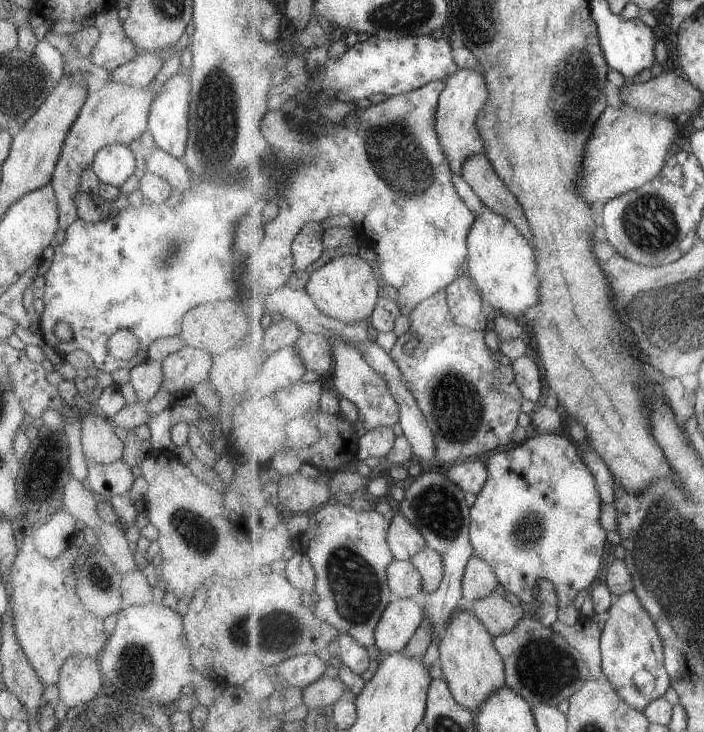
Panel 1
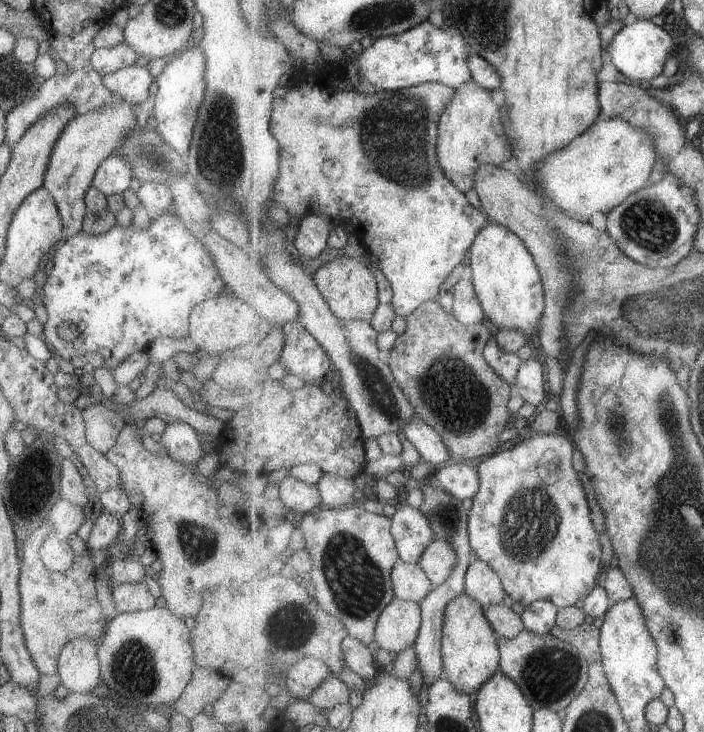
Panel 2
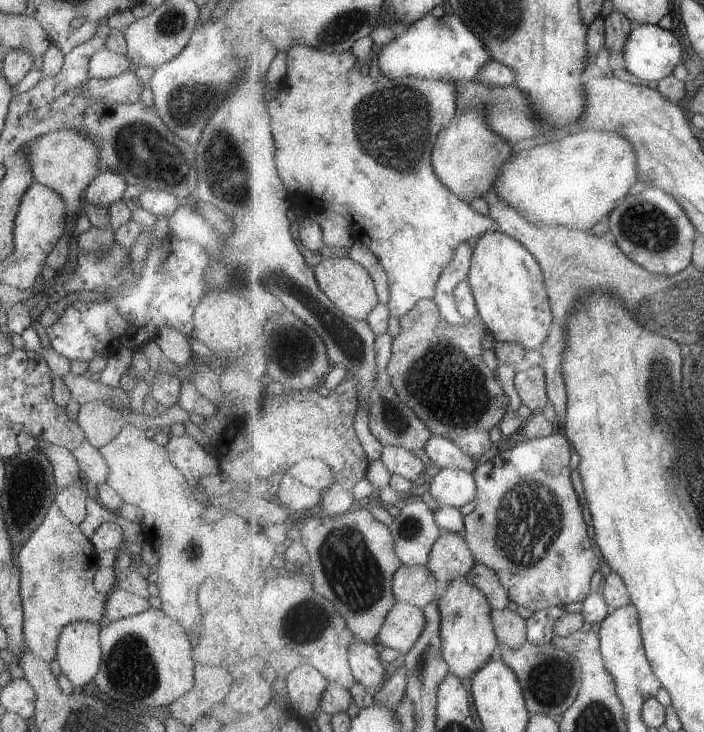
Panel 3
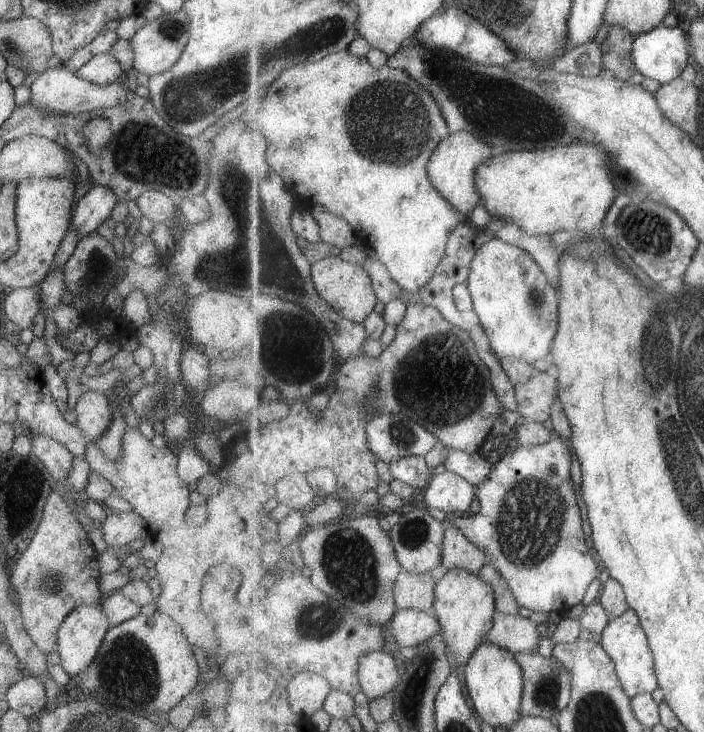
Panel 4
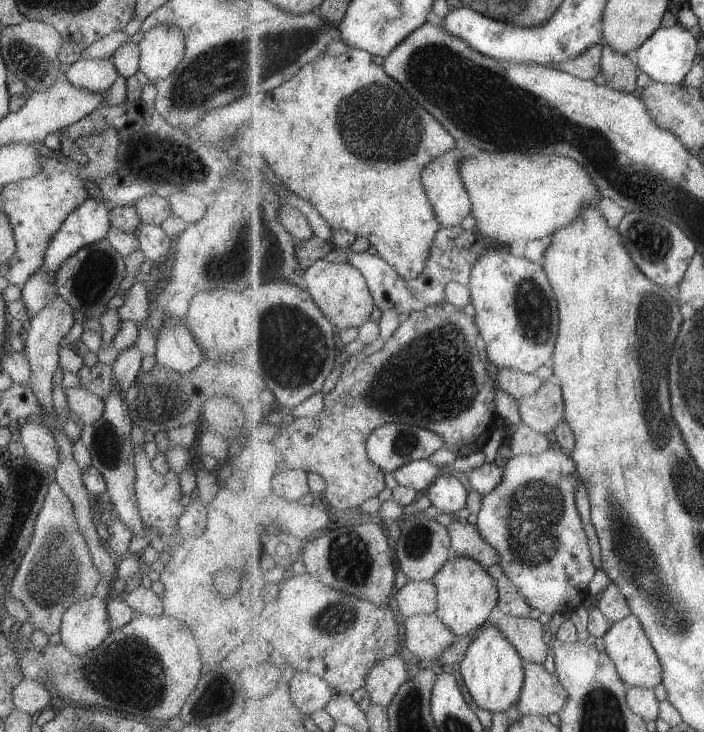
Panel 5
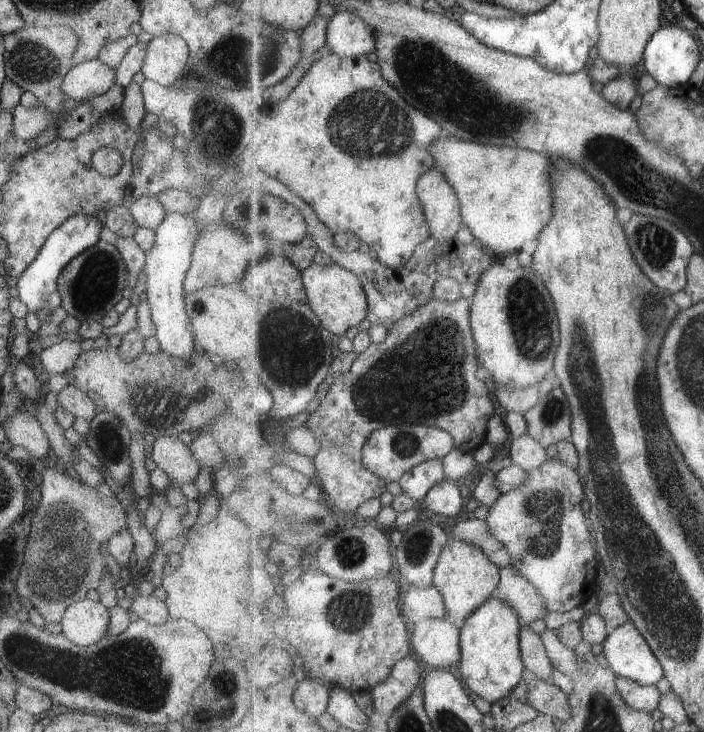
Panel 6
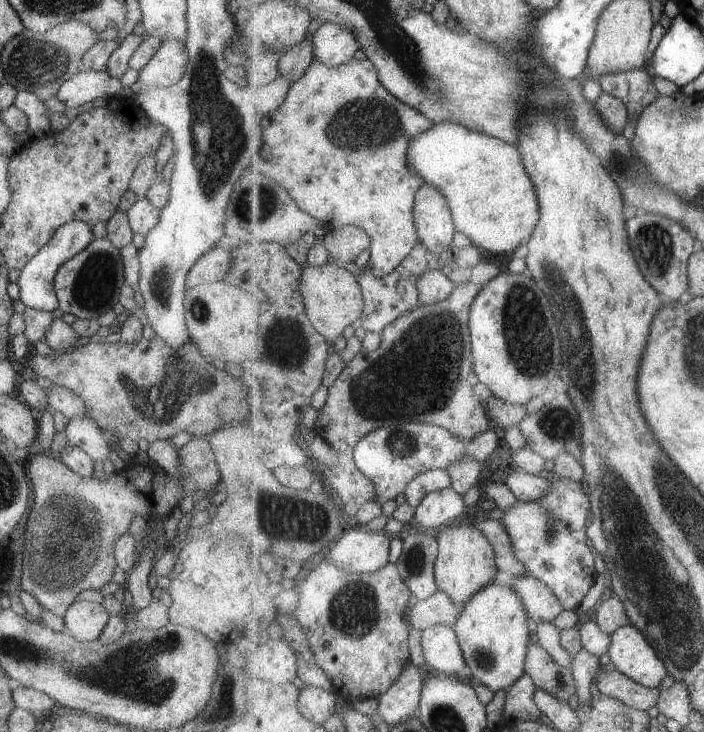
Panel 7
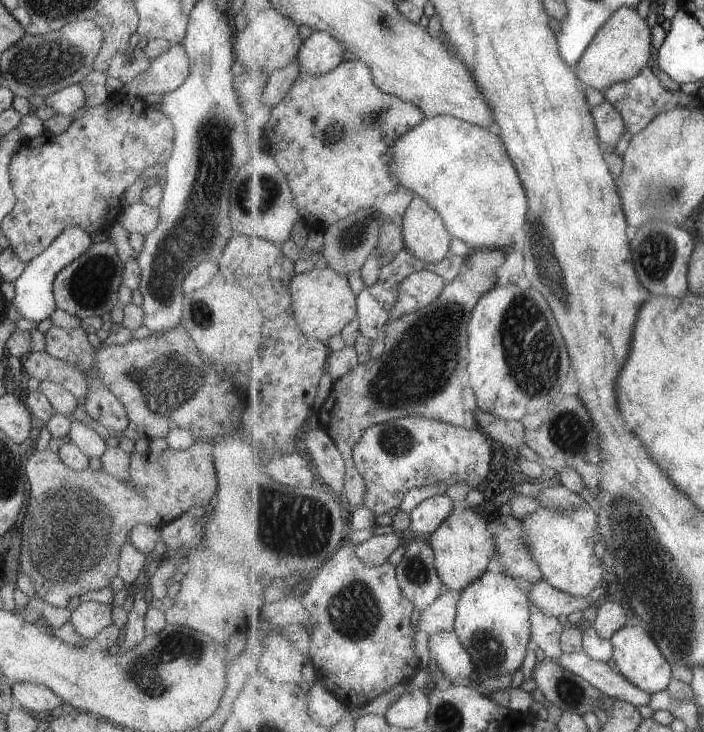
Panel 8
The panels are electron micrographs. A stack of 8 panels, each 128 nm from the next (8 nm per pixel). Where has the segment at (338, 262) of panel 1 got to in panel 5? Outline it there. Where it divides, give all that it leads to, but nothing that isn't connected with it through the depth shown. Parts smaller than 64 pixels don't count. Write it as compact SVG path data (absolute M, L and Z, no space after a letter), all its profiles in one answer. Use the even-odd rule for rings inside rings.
M319 259L304 272L308 291L337 330L362 327L371 318L376 300L365 275L349 263L331 263Z

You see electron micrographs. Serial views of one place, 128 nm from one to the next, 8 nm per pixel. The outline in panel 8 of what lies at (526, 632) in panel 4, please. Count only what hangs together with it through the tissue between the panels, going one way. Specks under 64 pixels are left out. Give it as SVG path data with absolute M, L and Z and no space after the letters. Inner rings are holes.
M544 658L539 662L533 679L545 700L560 712L584 716L608 705L608 698L601 690L553 659Z

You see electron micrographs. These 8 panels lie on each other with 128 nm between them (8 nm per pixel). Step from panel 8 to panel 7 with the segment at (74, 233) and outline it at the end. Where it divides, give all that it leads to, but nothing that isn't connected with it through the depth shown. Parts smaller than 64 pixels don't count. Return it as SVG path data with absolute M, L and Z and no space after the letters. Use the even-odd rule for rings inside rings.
M69 221L60 226L51 234L47 244L37 251L35 256L20 270L16 285L18 286L18 300L27 308L33 310L43 310L43 312L53 312L58 307L58 300L54 293L53 279L57 269L68 258L83 250L94 239L91 234L91 227L83 221Z

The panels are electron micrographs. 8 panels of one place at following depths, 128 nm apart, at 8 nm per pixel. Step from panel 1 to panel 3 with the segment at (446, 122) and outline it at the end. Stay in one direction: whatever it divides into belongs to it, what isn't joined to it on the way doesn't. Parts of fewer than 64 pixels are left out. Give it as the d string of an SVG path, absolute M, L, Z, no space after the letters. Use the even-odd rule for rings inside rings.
M459 111L448 128L441 132L431 155L437 176L445 186L471 204L492 190L500 168L513 156L513 149L487 126L484 111Z

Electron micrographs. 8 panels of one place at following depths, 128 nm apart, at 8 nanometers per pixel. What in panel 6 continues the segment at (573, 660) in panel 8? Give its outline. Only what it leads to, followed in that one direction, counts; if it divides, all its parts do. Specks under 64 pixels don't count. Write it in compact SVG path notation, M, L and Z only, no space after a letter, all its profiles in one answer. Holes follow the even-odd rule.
M618 676L616 686L625 702L635 710L653 712L660 705L662 694L656 685L642 685L630 678Z

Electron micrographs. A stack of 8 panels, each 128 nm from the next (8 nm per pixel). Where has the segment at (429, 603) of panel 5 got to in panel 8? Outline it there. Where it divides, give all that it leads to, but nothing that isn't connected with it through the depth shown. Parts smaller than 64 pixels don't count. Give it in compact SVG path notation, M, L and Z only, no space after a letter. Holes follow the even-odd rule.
M447 590L443 593L428 609L419 613L419 629L429 636L441 631L455 631L461 597L459 591Z

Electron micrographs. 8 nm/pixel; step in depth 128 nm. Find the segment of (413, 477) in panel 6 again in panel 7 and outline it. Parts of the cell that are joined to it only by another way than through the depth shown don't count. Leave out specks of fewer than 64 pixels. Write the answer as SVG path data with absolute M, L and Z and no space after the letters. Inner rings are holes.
M433 469L418 474L409 484L405 497L410 505L417 508L424 498L433 491L446 489L453 484L447 469Z

